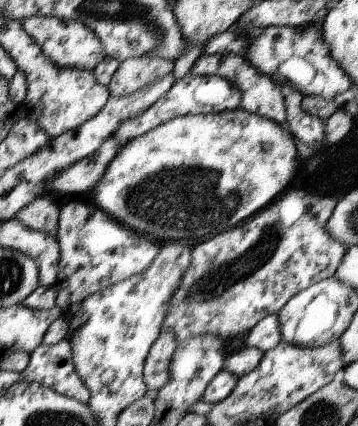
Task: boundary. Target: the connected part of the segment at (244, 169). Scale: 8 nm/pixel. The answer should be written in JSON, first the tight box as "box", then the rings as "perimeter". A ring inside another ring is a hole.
{"box":[92,108,301,241],"perimeter":[[[240,108],[209,115],[176,117],[142,136],[129,139],[92,194],[97,207],[129,229],[156,241],[158,238],[205,240],[238,226],[274,202],[290,189],[299,171],[301,159],[294,137],[285,125]]]}

